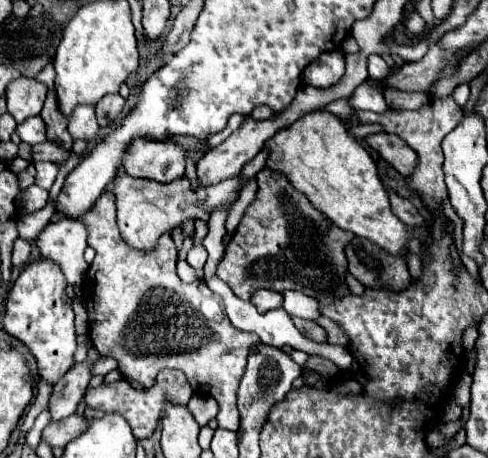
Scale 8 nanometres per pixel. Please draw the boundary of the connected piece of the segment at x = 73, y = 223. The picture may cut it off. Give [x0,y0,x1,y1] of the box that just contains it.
[35,218,89,284]

